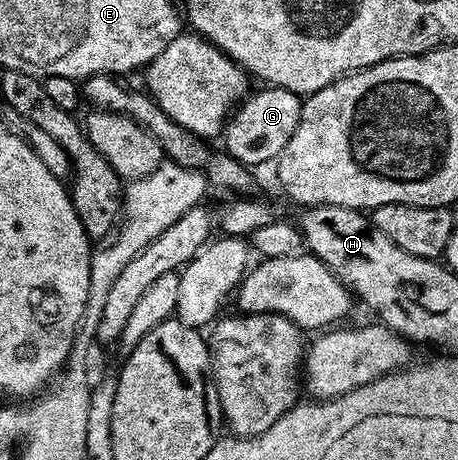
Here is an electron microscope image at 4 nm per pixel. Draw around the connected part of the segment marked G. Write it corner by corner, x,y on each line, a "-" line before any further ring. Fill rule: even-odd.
262,87
262,92
254,91
246,95
240,105
233,109
223,128
224,151
246,166
276,161
283,146
291,142
291,134
301,121
302,97
286,88

